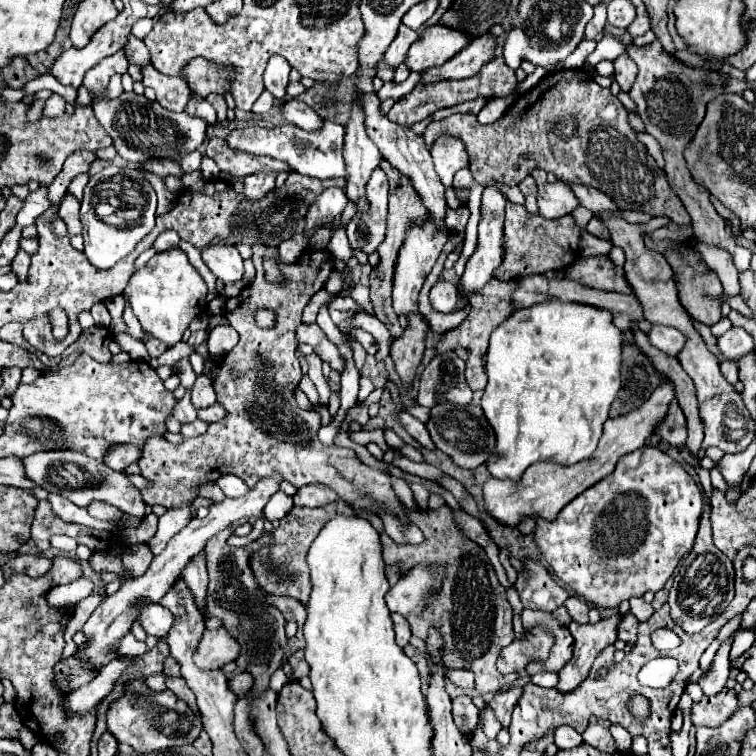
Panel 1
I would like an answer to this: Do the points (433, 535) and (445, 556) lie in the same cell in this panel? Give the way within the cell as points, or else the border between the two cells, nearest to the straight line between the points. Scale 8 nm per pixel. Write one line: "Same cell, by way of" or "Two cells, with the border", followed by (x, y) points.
Same cell, by way of (439, 545)

